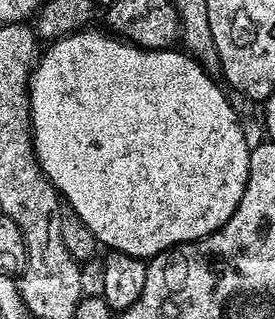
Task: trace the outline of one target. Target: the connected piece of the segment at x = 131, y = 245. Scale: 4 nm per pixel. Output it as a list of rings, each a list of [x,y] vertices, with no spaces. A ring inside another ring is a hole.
[[[82,30],[72,32],[70,36],[54,39],[44,49],[38,59],[33,77],[29,79],[29,119],[33,126],[33,151],[41,163],[41,171],[57,188],[64,203],[71,207],[72,215],[78,216],[91,230],[98,245],[106,249],[152,258],[166,252],[177,244],[185,244],[188,240],[202,240],[210,236],[217,228],[222,228],[231,218],[235,206],[239,206],[239,198],[243,198],[243,190],[247,186],[249,173],[250,141],[245,141],[245,132],[236,110],[226,96],[226,89],[216,84],[214,77],[206,72],[192,56],[181,50],[162,50],[160,48],[138,48],[124,39],[118,38],[108,31],[93,32]]]

